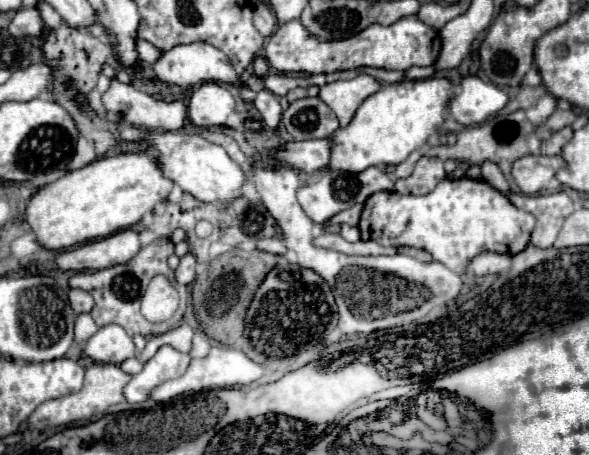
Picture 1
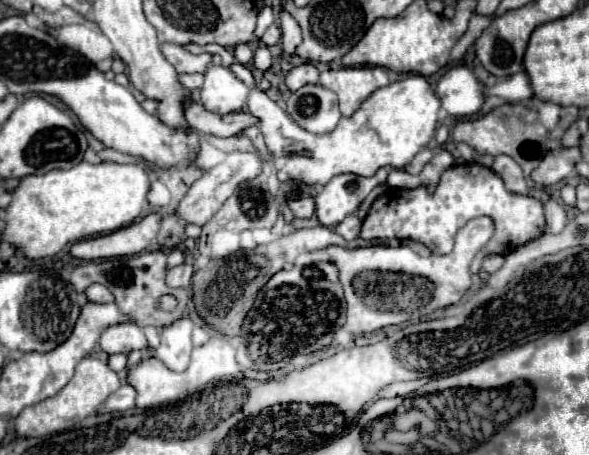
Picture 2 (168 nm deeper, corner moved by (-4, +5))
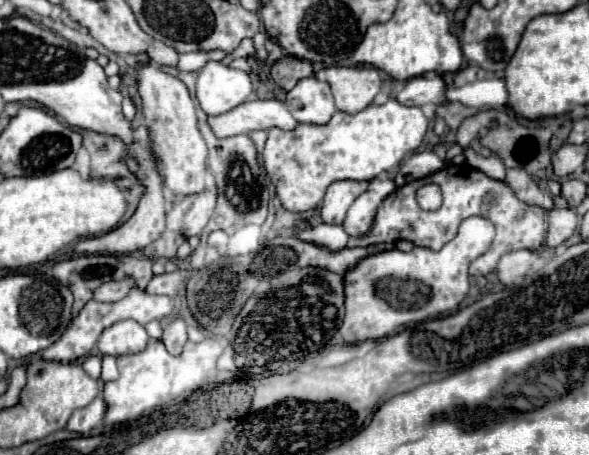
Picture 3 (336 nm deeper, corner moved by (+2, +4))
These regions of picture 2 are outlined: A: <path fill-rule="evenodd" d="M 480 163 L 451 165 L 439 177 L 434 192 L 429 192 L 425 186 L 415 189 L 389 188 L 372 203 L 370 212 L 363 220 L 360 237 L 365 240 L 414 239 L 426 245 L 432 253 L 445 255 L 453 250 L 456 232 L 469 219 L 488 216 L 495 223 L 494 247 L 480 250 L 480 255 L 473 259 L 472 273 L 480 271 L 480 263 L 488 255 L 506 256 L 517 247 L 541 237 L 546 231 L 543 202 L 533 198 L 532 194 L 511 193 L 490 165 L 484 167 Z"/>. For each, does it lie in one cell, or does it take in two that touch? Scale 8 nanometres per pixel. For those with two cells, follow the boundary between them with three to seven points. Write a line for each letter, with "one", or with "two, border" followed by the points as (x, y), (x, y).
A: one

